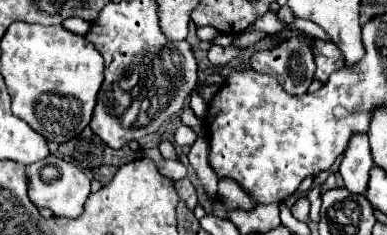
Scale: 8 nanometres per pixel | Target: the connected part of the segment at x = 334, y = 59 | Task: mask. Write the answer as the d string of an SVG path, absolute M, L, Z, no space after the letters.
M309 39L311 41L311 49L313 49L313 57L315 57L315 79L325 83L327 77L333 71L339 71L343 67L343 57L341 51L331 43L331 41L321 41L321 39Z

